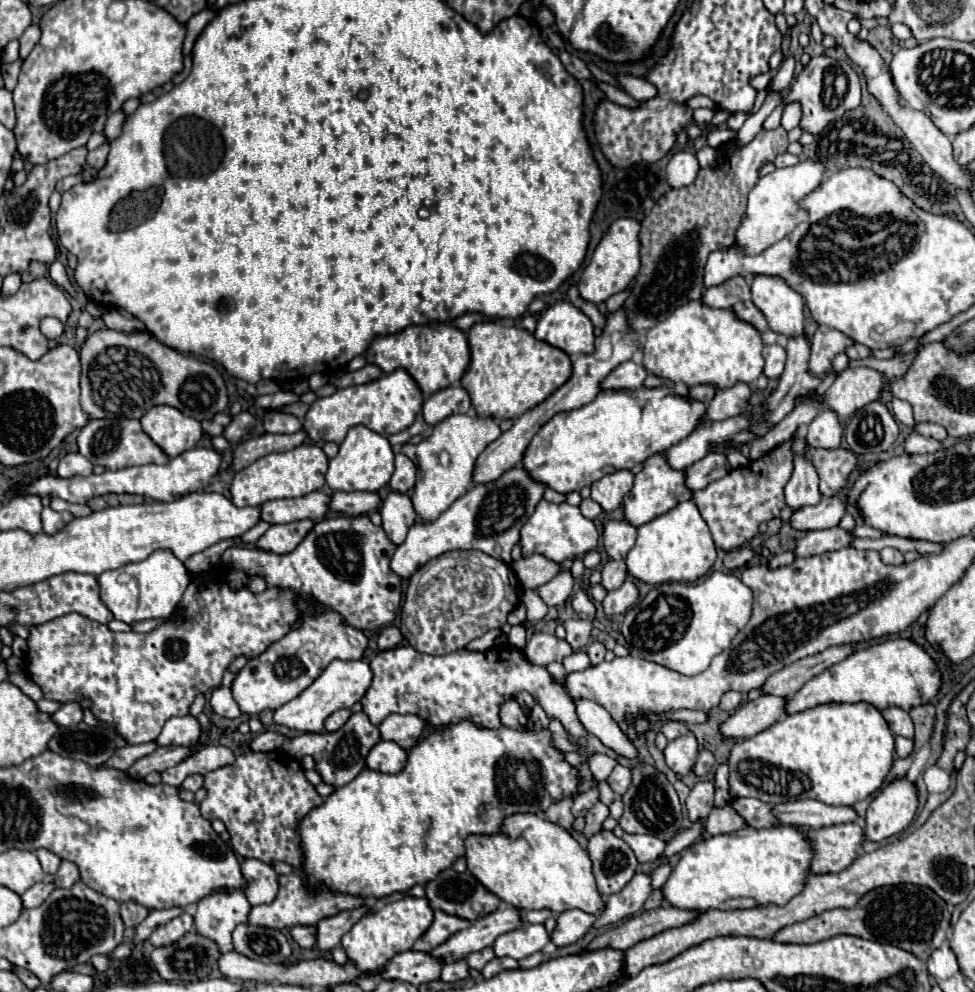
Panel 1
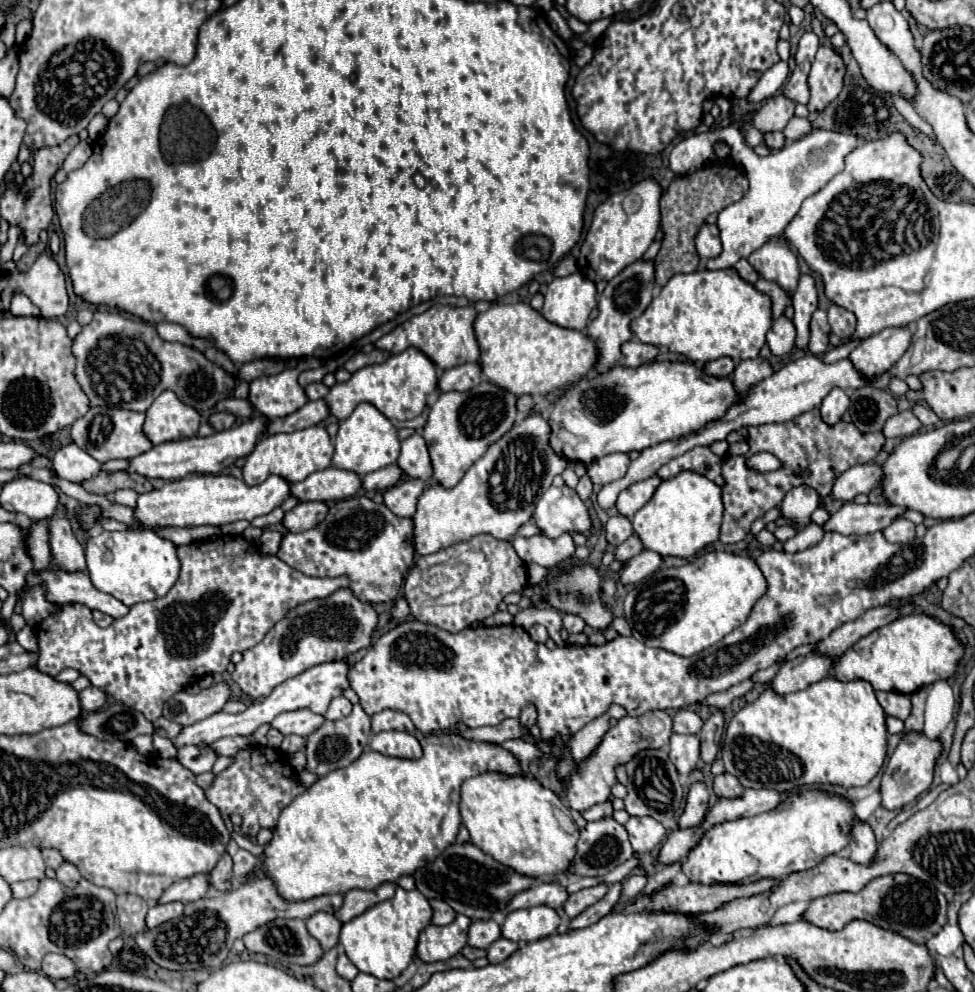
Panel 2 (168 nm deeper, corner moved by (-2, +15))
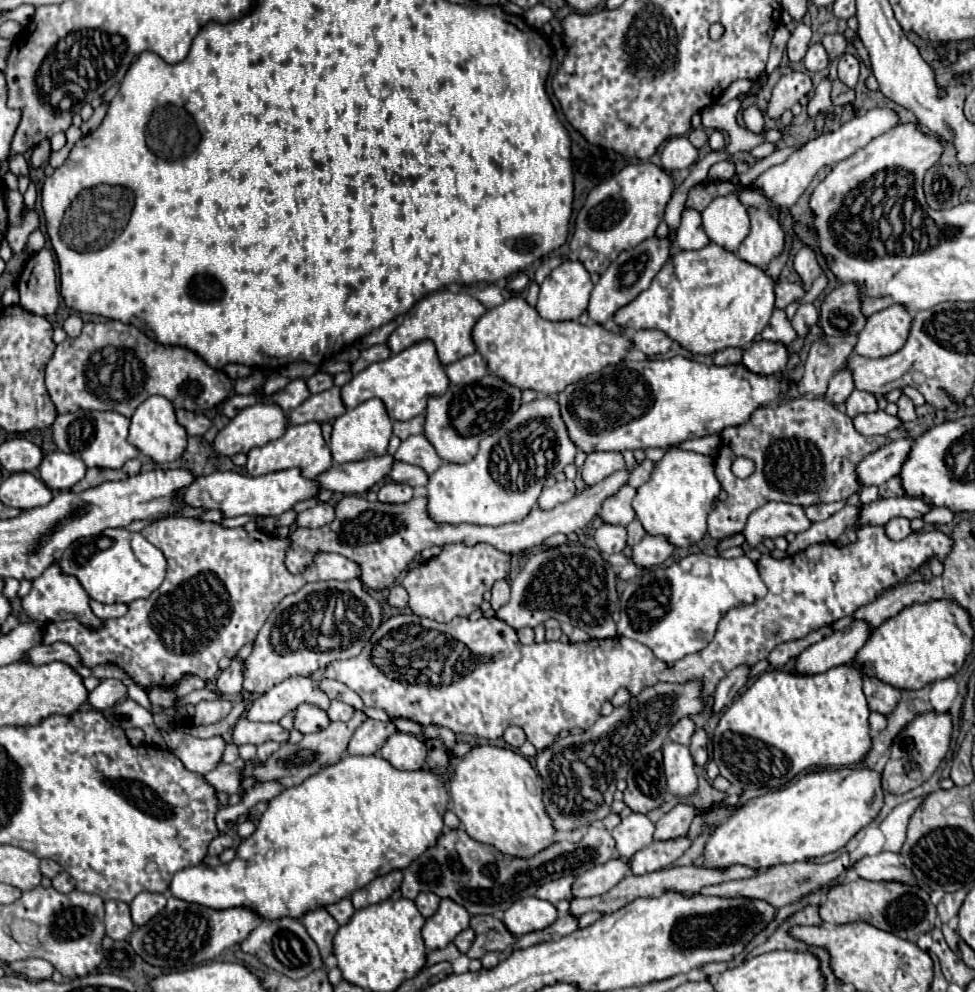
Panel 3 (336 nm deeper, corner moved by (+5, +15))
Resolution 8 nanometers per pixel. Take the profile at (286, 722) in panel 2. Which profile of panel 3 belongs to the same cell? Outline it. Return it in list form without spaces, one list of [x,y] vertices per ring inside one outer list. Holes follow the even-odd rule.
[[[301,703],[297,707],[297,717],[295,717],[295,729],[299,729],[301,733],[315,733],[325,729],[331,723],[331,719],[327,717],[327,711],[311,705],[311,703]]]

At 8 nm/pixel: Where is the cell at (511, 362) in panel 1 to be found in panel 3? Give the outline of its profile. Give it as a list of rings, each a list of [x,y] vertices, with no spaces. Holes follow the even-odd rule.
[[[511,297],[503,305],[485,311],[473,327],[473,341],[477,351],[485,357],[491,373],[509,381],[509,385],[545,395],[561,393],[567,385],[601,371],[605,365],[619,363],[633,347],[631,339],[619,329],[599,323],[583,325],[579,321],[547,321],[521,297]]]

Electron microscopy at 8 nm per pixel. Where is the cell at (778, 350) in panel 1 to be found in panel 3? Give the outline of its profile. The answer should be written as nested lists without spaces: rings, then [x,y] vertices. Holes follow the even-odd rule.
[[[775,309],[773,315],[771,315],[771,319],[769,319],[769,325],[763,329],[761,337],[767,339],[767,341],[779,341],[779,343],[789,345],[797,337],[797,333],[791,327],[785,311],[783,309]]]

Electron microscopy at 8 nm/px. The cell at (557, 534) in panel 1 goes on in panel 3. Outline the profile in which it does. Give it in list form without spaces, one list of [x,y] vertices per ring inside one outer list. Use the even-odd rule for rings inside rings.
[[[565,479],[551,489],[543,489],[543,493],[539,497],[539,507],[541,509],[553,509],[553,507],[569,501],[573,495],[575,495],[575,485],[573,485],[573,481]]]

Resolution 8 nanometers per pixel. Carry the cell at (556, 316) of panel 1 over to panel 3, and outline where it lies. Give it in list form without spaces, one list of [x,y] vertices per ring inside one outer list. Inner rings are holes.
[[[565,259],[541,283],[537,311],[549,321],[577,321],[587,309],[593,283],[581,261]]]

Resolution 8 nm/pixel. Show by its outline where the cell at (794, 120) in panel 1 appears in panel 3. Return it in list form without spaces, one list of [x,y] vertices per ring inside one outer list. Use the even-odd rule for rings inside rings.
[[[799,23],[787,43],[787,55],[793,63],[801,61],[805,57],[805,49],[809,49],[809,41],[811,41],[811,28],[805,23]]]

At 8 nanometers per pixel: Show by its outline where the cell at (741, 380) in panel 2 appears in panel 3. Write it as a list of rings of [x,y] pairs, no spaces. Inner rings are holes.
[[[757,341],[743,353],[743,365],[753,373],[775,375],[785,369],[789,361],[789,349],[783,343],[775,341]]]

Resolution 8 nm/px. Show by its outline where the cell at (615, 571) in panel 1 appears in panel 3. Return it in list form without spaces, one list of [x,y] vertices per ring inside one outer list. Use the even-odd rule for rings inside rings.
[[[633,519],[633,521],[627,525],[627,535],[629,535],[629,539],[627,539],[627,545],[629,545],[629,547],[637,545],[637,543],[645,537],[645,529],[643,529],[643,525],[639,523],[639,519]]]

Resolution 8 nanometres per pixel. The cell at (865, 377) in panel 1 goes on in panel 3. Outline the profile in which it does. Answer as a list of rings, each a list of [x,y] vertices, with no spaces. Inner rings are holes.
[[[901,303],[873,313],[867,319],[865,329],[859,333],[855,353],[863,357],[885,357],[897,353],[907,341],[911,321],[909,309]]]

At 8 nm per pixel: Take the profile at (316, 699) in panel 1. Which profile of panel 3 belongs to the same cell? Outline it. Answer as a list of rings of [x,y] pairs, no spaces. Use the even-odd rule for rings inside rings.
[[[291,677],[265,695],[257,697],[247,709],[249,721],[279,721],[291,709],[301,703],[311,703],[321,709],[329,709],[331,699],[317,689],[317,681],[311,677]]]

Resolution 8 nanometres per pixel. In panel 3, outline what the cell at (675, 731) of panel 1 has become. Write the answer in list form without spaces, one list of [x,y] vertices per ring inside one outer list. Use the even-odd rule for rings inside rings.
[[[685,717],[669,731],[669,739],[675,743],[681,743],[681,745],[689,745],[693,733],[695,733],[695,723],[689,717]]]

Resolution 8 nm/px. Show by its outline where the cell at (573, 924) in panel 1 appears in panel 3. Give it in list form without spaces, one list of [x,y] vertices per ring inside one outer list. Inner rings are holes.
[[[613,857],[607,863],[595,865],[593,869],[581,873],[573,885],[573,895],[575,897],[603,895],[611,887],[615,887],[627,873],[629,873],[629,863],[619,857]]]

